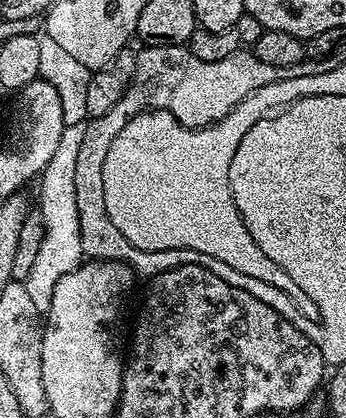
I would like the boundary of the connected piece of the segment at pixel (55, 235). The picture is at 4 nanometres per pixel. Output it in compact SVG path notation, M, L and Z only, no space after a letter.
M84 122L65 126L54 156L50 156L50 164L46 164L44 173L38 179L40 185L38 212L42 216L44 225L42 244L38 244L38 257L35 258L34 265L30 267L30 272L22 281L34 308L38 308L42 316L47 315L50 300L54 300L54 288L57 287L58 280L62 280L66 272L72 272L85 261L82 252L82 234L78 229L78 202L74 193L74 163L78 160L84 127Z

